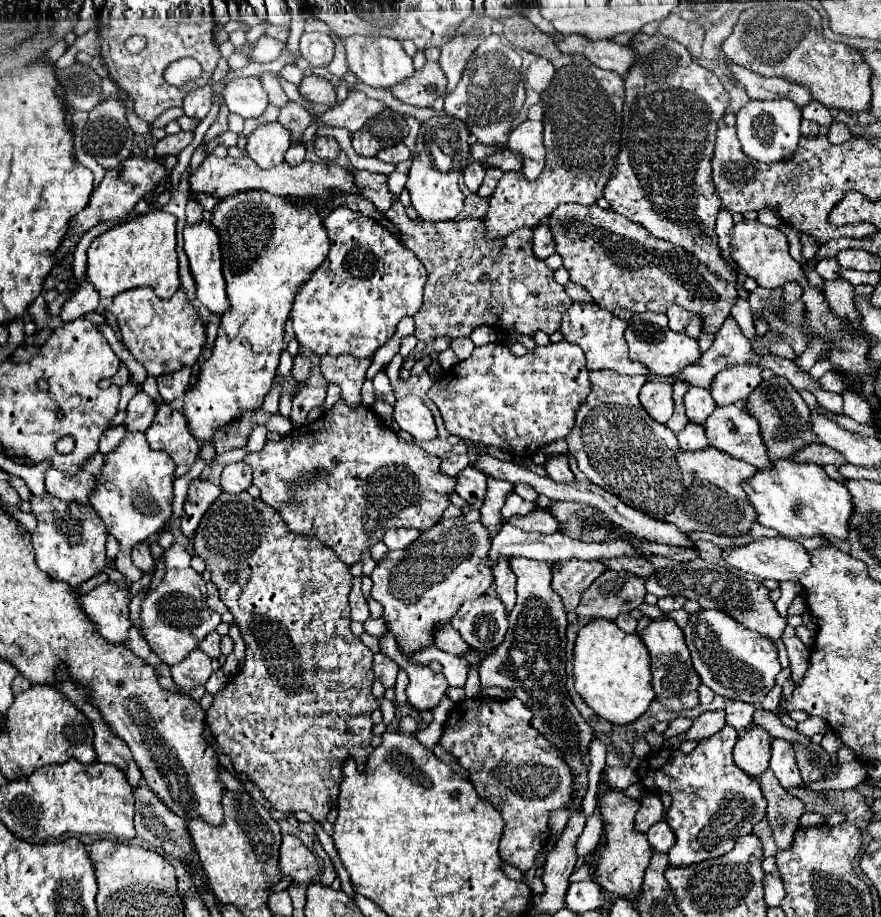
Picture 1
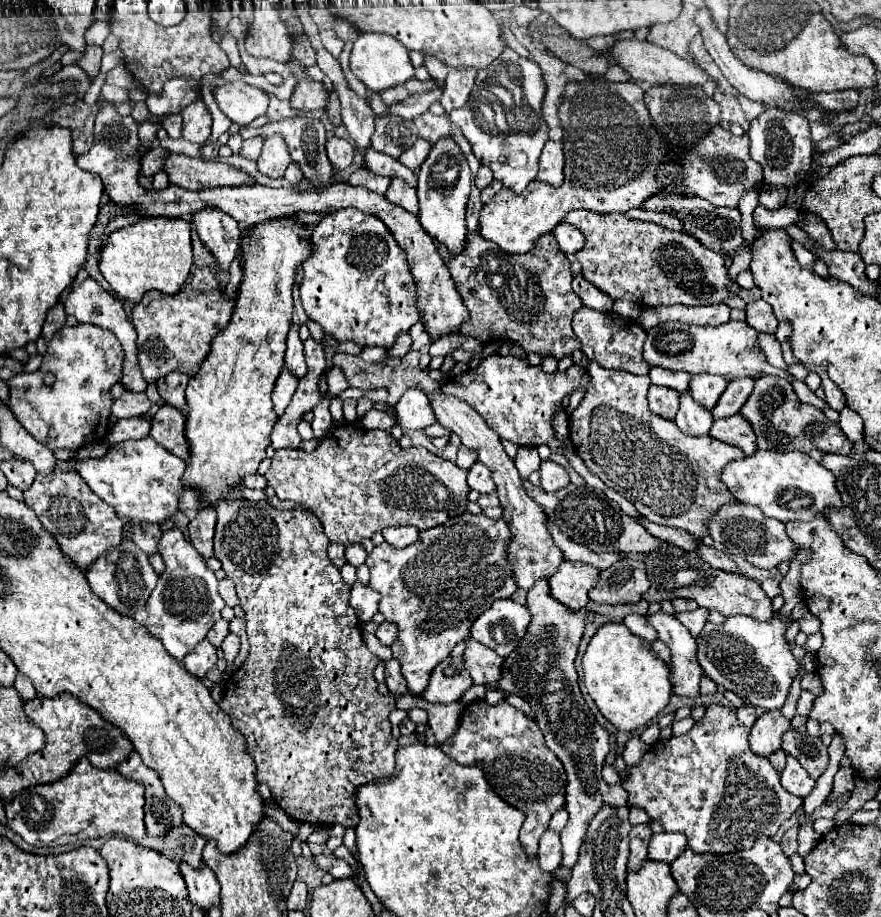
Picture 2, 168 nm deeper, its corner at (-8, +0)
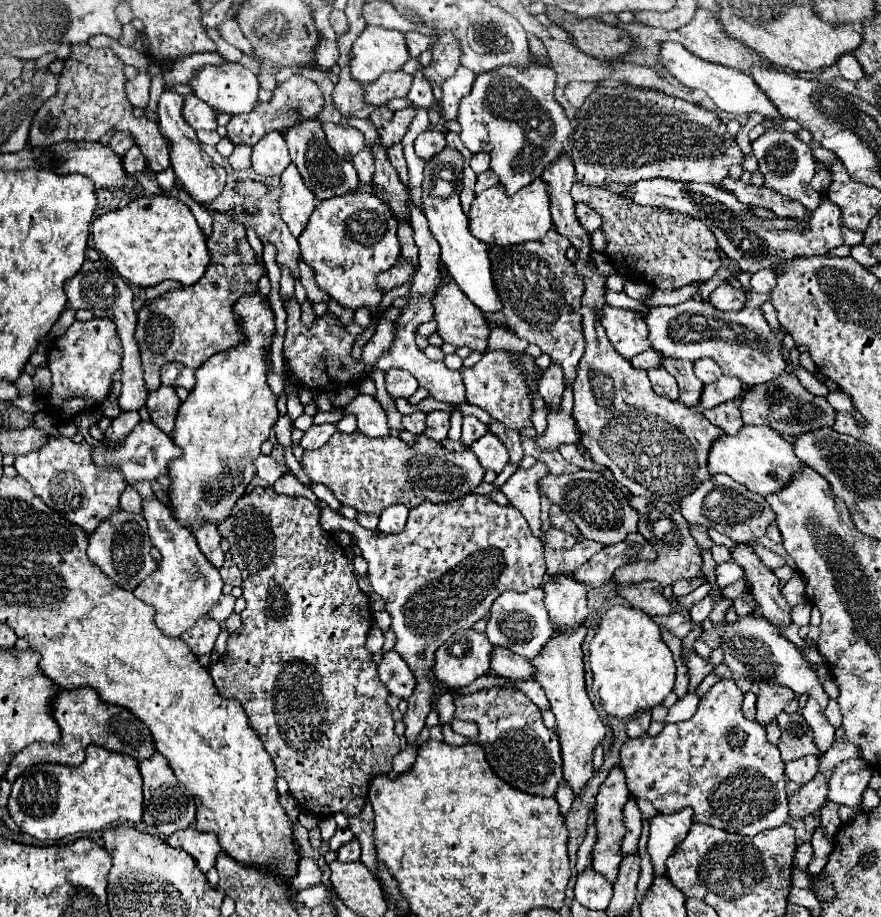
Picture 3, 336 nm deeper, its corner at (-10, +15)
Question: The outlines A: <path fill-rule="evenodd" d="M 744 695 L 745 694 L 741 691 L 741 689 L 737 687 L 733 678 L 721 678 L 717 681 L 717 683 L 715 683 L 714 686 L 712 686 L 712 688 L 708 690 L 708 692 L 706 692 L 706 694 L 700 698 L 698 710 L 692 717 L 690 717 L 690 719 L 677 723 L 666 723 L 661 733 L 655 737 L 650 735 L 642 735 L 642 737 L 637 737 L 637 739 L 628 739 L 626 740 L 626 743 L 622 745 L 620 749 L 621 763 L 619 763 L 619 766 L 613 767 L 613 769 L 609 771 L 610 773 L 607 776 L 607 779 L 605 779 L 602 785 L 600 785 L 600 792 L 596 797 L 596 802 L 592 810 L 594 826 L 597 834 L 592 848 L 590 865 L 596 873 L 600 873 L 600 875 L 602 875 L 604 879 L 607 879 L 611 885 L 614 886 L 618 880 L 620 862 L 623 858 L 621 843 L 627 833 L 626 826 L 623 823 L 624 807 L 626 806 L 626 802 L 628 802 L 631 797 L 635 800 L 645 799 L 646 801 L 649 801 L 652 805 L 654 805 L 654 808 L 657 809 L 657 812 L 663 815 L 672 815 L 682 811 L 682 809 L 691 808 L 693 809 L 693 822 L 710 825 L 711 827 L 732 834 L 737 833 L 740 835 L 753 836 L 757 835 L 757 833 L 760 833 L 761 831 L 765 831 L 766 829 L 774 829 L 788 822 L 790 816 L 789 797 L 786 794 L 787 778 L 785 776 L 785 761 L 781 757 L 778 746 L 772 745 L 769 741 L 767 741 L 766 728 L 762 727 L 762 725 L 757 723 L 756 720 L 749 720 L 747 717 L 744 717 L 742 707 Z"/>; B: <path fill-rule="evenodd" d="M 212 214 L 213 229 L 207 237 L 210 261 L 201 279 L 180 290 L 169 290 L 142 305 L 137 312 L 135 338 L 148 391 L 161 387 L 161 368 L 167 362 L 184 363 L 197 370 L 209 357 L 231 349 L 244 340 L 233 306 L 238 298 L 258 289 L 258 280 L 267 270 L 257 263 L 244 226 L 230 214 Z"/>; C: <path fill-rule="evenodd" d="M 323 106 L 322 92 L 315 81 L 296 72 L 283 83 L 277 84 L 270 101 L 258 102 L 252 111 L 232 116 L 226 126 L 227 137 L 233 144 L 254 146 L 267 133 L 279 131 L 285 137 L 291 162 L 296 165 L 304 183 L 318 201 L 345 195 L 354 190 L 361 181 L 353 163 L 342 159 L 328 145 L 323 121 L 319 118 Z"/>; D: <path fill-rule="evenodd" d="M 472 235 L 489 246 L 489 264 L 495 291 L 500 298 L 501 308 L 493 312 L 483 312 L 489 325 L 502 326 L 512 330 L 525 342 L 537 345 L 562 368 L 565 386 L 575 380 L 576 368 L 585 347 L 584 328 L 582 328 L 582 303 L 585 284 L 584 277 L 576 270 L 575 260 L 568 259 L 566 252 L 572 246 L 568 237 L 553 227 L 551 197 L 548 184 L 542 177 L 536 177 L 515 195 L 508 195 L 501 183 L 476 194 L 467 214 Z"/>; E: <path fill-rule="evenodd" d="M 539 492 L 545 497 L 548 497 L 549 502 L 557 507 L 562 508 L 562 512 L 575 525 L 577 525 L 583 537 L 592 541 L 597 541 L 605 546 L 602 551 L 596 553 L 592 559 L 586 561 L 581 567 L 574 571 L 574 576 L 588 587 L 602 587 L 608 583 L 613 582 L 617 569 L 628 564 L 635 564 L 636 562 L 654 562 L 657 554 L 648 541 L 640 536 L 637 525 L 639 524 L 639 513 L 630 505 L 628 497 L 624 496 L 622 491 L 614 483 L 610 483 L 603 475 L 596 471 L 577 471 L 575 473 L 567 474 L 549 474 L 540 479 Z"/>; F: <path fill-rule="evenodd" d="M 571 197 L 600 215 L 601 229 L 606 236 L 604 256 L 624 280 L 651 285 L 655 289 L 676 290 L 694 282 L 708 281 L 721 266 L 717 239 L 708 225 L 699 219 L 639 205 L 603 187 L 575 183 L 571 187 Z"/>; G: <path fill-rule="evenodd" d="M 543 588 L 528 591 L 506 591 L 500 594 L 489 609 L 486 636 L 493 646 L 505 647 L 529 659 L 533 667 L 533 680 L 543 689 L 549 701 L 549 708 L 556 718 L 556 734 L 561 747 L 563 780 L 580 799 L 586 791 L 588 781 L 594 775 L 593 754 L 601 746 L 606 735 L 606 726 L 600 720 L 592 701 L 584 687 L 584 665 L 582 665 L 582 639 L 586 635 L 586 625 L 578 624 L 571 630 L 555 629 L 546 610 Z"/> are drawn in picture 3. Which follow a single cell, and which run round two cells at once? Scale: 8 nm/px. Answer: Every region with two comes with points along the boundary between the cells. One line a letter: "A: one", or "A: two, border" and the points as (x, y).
A: two, border (618, 766), (625, 776), (625, 785), (631, 796)
B: one
C: two, border (318, 116), (297, 121), (282, 132)
D: two, border (552, 225), (538, 240), (528, 240), (508, 246), (496, 244), (489, 246)
E: two, border (637, 532), (631, 532), (618, 542), (605, 546)
F: one
G: two, border (553, 630), (539, 651), (529, 659)

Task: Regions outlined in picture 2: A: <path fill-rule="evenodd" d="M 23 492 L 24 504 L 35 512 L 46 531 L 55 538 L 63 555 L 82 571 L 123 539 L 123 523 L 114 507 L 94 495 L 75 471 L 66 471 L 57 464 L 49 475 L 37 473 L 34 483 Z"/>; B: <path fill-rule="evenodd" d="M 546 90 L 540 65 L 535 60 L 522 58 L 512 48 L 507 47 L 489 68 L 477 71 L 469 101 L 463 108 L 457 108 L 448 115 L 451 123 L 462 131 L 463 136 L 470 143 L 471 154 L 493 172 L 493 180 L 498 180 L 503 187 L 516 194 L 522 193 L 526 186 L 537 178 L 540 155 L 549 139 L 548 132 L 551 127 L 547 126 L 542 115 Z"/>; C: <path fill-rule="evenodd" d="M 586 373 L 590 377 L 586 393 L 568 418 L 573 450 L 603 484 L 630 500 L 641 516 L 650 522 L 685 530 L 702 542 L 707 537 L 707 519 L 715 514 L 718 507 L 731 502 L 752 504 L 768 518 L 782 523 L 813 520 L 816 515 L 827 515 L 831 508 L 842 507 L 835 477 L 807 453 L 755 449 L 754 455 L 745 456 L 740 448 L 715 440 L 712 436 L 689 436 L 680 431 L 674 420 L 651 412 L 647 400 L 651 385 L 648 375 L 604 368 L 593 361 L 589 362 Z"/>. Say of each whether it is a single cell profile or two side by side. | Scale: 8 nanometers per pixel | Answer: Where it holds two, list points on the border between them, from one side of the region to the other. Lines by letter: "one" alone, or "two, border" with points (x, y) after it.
A: one
B: one
C: two, border (745, 456), (740, 459), (731, 460), (719, 472), (719, 479), (735, 500)

